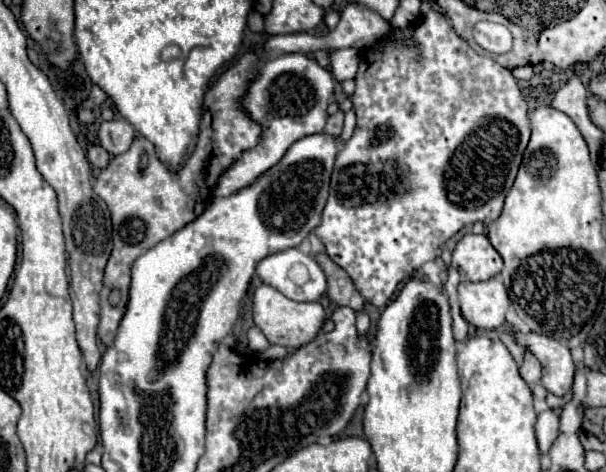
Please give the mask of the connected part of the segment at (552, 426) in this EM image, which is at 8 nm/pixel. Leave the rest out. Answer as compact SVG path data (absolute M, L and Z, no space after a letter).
M545 410L537 416L537 442L539 442L539 448L541 452L549 452L553 440L557 438L559 434L559 416L553 412L553 410Z

